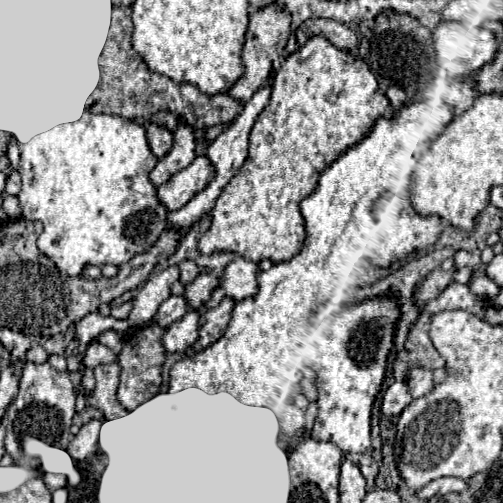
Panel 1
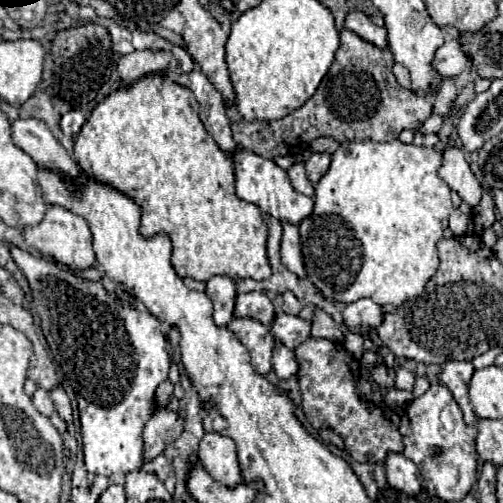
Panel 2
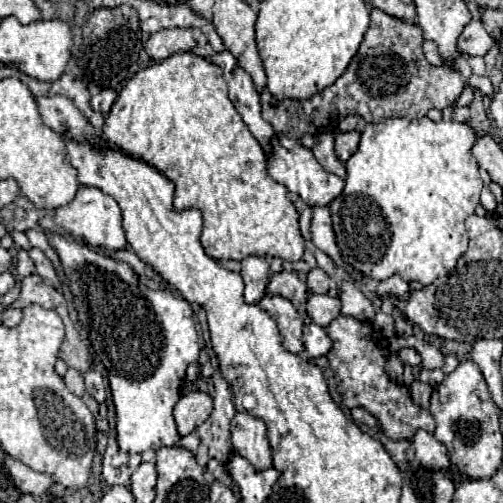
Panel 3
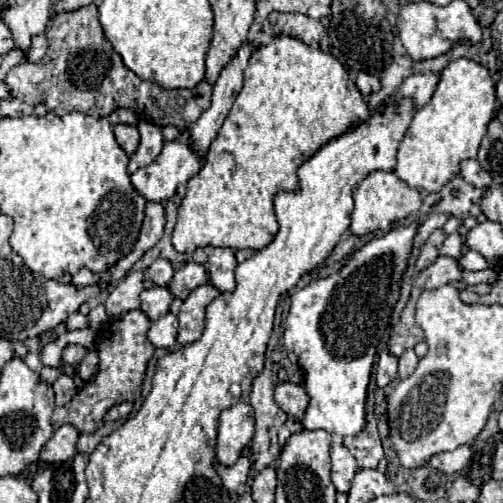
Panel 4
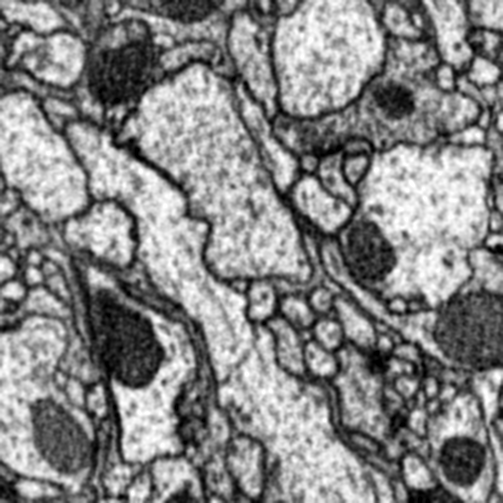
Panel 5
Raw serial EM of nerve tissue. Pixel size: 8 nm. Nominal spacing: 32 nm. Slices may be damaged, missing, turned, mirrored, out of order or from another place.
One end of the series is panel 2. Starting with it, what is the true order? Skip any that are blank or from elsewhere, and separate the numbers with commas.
2, 3, 4, 5, 1

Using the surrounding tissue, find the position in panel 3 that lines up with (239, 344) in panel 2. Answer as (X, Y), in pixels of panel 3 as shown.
(269, 323)

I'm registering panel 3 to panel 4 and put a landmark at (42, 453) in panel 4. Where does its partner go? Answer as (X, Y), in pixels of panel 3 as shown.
(444, 456)

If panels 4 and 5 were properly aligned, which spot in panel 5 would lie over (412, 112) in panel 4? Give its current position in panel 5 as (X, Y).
(70, 141)

